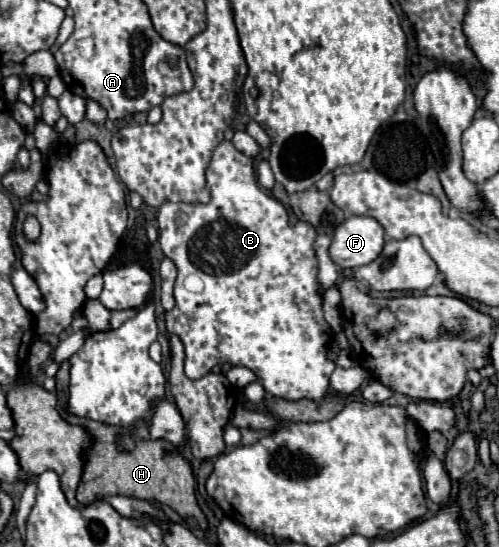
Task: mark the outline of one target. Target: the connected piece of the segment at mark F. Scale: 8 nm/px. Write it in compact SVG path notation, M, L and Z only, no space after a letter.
M350 216L334 232L328 248L330 258L342 270L364 266L380 254L384 228L370 216Z

